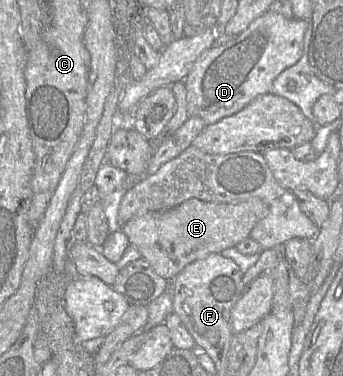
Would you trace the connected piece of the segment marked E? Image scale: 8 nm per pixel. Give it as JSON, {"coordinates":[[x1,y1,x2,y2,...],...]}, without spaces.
{"coordinates":[[257,197,237,203,213,203,192,198,169,210,137,215,127,221,121,230,128,237,130,245,133,245,140,252,153,270,166,280,171,280,175,279,188,264,195,260,211,253,221,253,247,239,254,226,267,214,267,204]]}

